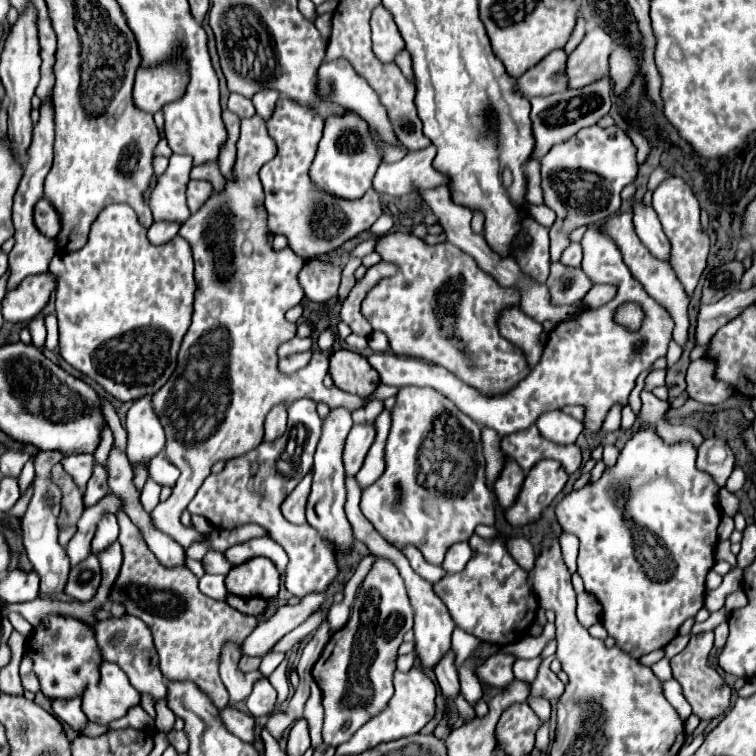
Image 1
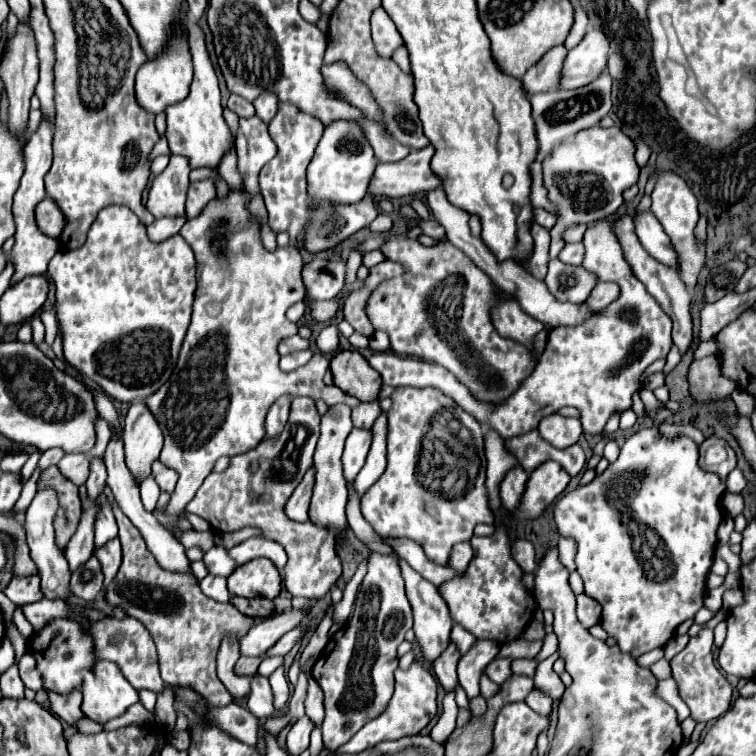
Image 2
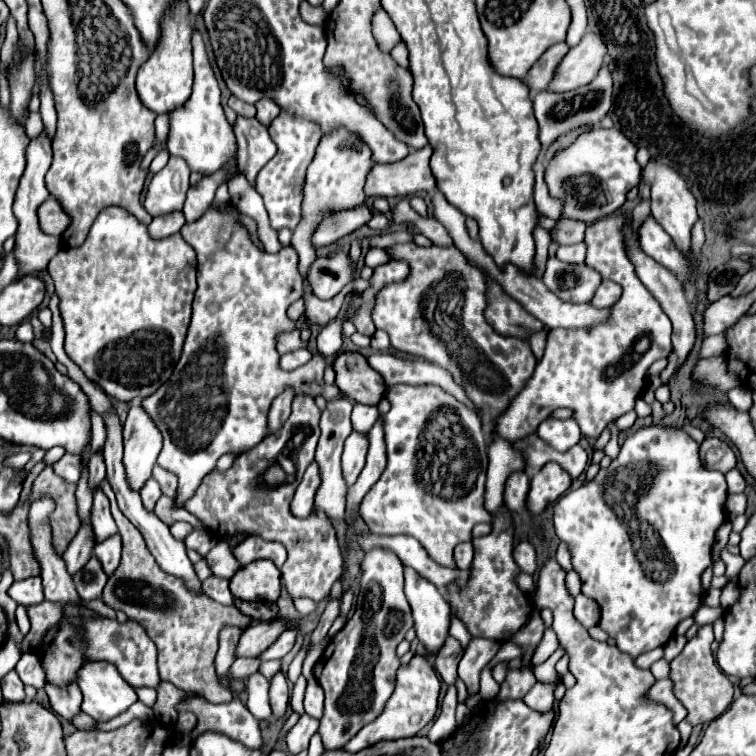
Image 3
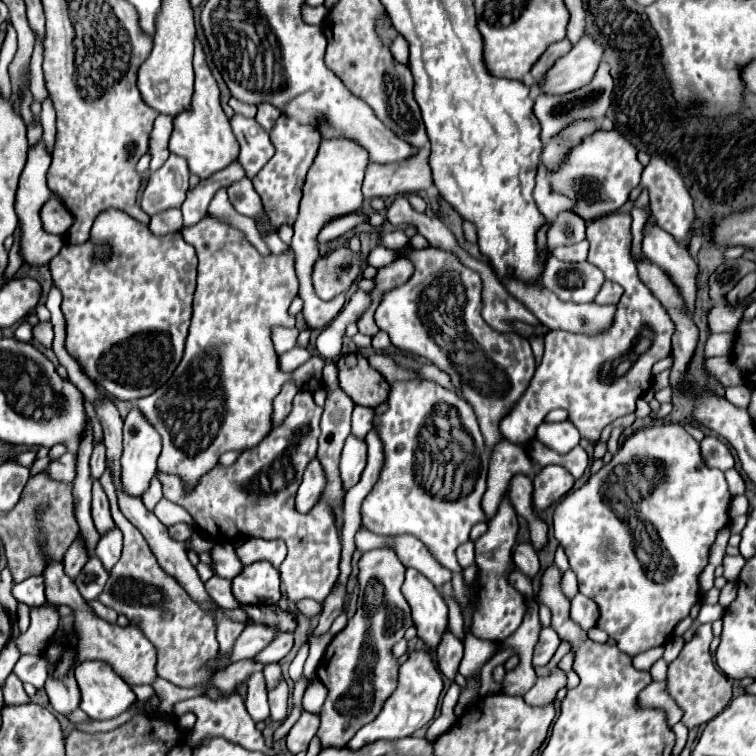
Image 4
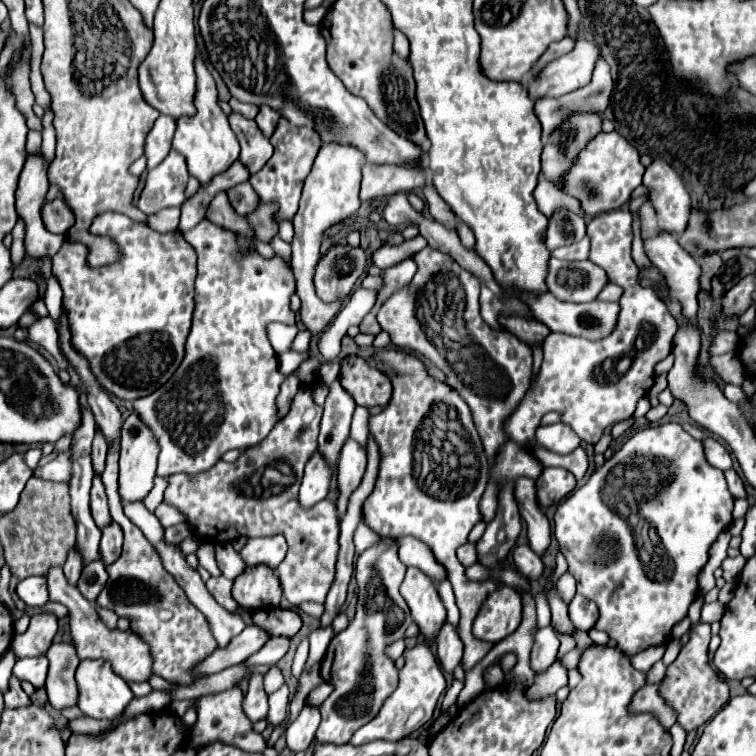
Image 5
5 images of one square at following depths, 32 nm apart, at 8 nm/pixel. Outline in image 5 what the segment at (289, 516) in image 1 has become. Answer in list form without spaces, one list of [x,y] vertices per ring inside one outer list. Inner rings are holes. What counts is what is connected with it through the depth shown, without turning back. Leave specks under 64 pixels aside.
[[[316,450],[304,466],[304,480],[300,486],[300,504],[304,504],[304,508],[310,508],[316,502],[324,500],[330,492],[330,482],[332,482],[332,466]]]

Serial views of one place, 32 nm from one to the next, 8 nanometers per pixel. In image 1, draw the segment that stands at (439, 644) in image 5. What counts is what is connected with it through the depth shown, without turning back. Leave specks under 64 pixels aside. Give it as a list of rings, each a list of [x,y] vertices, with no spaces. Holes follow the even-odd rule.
[[[448,650],[442,660],[434,666],[434,674],[438,678],[438,686],[442,688],[444,698],[456,698],[460,692],[460,682],[458,682],[458,672],[454,666],[456,654],[452,650]]]

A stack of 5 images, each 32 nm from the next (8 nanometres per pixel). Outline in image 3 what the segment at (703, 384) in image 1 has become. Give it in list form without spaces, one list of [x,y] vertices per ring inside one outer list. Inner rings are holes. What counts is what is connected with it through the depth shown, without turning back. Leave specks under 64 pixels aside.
[[[704,358],[698,362],[696,370],[694,370],[694,378],[708,384],[708,386],[716,386],[722,392],[728,392],[730,388],[740,386],[740,378],[728,370],[728,362],[726,358]]]

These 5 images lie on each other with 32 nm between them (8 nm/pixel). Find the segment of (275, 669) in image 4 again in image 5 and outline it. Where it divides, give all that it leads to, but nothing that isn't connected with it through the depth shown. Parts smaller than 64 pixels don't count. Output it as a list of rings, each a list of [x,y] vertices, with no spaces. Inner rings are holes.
[[[272,666],[272,668],[268,670],[268,674],[264,676],[264,686],[266,686],[266,692],[268,692],[268,694],[272,694],[272,692],[276,692],[282,684],[284,684],[284,678],[282,678],[280,670],[278,670],[276,666]]]

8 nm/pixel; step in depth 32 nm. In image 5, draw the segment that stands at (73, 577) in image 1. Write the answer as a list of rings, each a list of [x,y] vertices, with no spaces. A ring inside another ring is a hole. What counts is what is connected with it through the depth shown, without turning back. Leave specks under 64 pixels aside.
[[[92,562],[88,566],[84,566],[82,570],[82,576],[78,580],[78,590],[82,592],[82,596],[86,600],[96,600],[98,594],[102,592],[104,584],[108,580],[108,574],[106,574],[106,568],[102,562]]]

